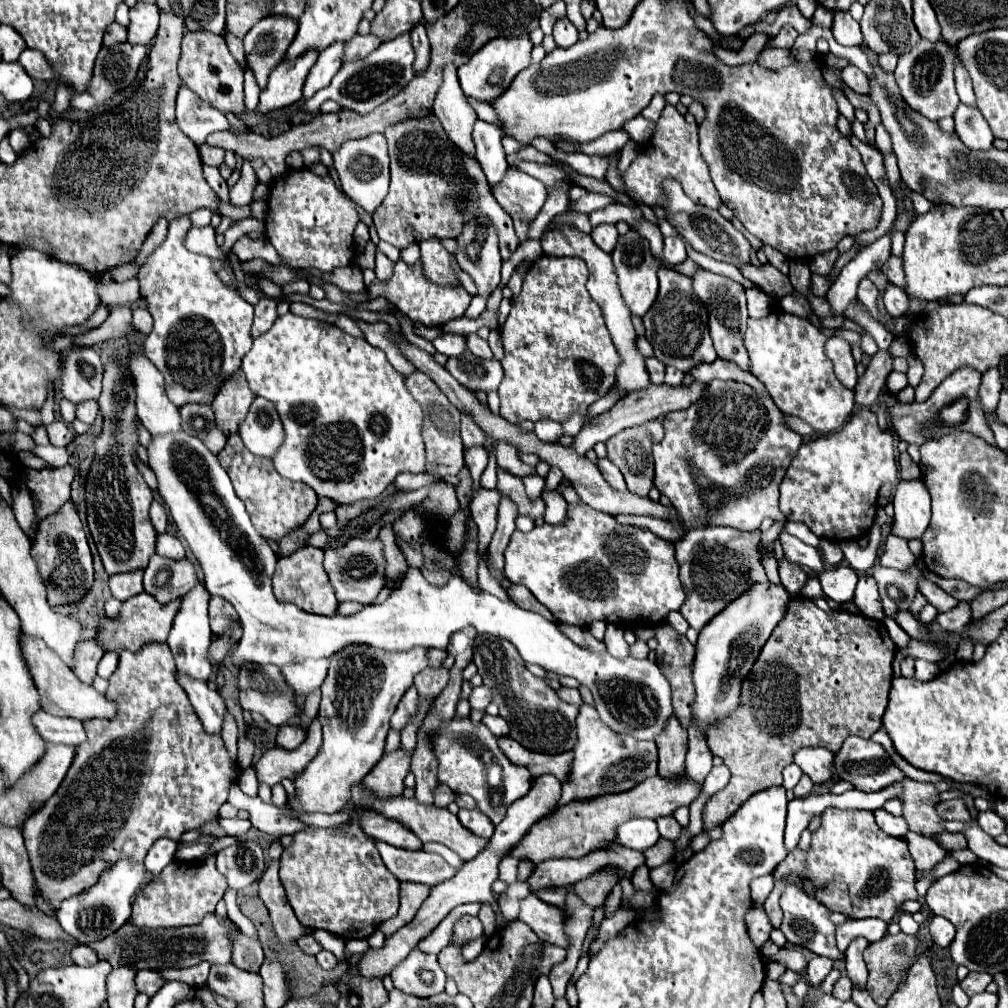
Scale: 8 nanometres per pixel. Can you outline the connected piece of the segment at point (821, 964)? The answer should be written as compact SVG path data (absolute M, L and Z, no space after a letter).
M814 956L808 962L808 978L810 982L814 982L814 986L820 986L824 982L824 978L830 974L832 970L832 960L830 958L822 958L822 956Z

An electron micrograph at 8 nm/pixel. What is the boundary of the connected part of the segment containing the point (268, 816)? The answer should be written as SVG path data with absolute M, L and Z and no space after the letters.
M232 786L232 790L230 790L230 804L238 806L240 810L248 810L254 816L254 820L250 820L252 826L270 836L296 834L298 830L306 828L304 822L290 818L288 814L280 812L276 806L264 804L260 798L248 798L246 794L240 792L238 786Z

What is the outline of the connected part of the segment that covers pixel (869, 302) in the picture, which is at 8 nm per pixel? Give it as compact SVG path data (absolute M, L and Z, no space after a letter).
M864 278L864 280L860 282L860 286L858 286L858 300L860 300L862 304L866 304L868 310L870 310L870 314L872 314L872 318L878 320L876 298L878 298L878 288L876 288L868 278Z

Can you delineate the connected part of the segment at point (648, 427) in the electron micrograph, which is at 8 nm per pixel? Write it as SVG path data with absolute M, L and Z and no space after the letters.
M650 420L642 426L634 426L634 428L626 428L618 434L614 434L614 438L610 438L610 442L606 442L606 452L608 458L620 468L626 486L630 492L638 494L638 496L648 496L648 490L654 484L654 460L652 460L652 444L660 442L664 438L664 428L658 420Z

